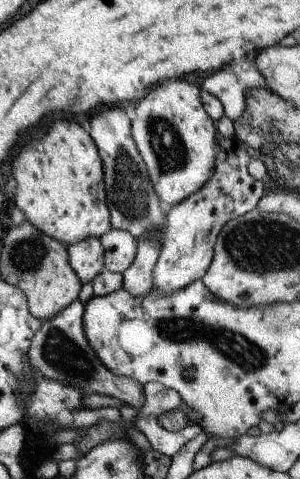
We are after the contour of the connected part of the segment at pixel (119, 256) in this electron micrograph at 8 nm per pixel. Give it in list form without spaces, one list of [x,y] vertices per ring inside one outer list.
[[[108,230],[99,237],[103,249],[104,269],[122,273],[134,259],[135,237],[124,230]]]

